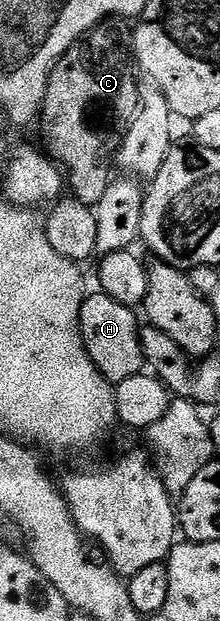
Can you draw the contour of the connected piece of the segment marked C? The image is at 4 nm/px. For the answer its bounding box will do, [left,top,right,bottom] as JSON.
[39,18,143,206]

